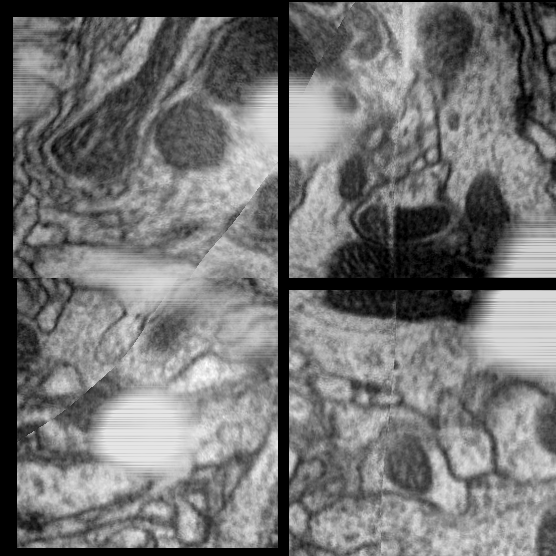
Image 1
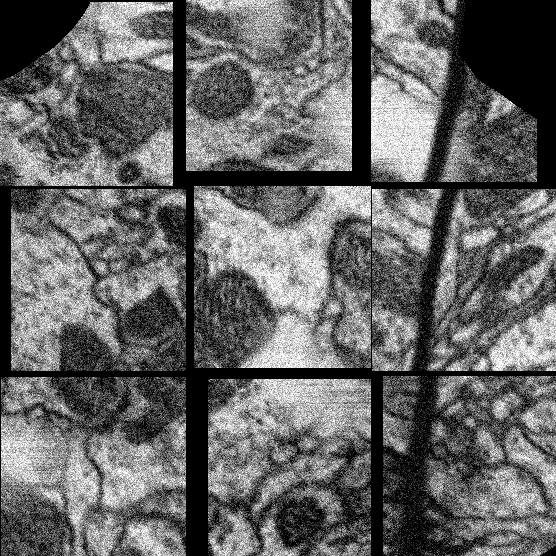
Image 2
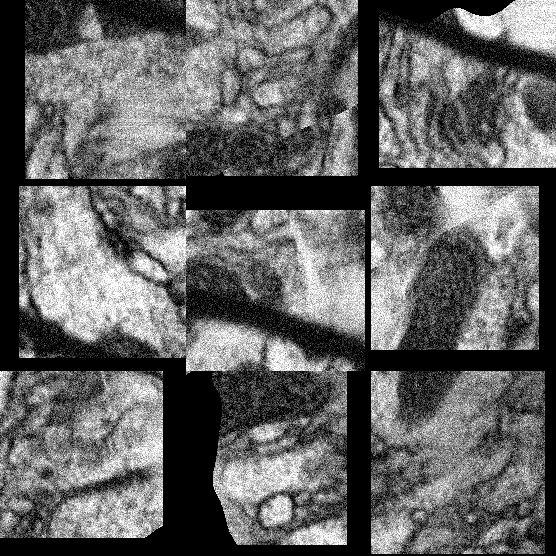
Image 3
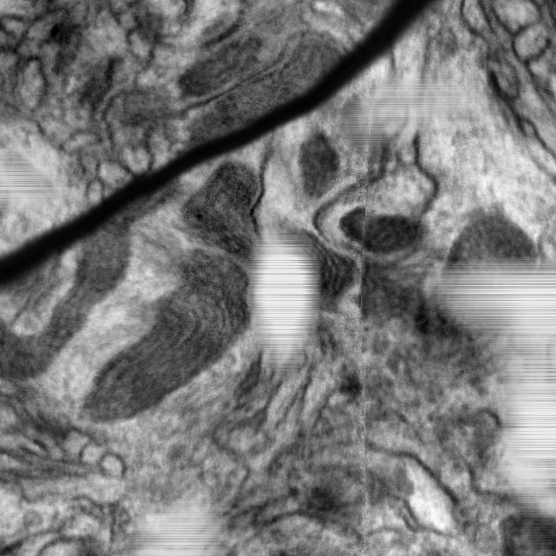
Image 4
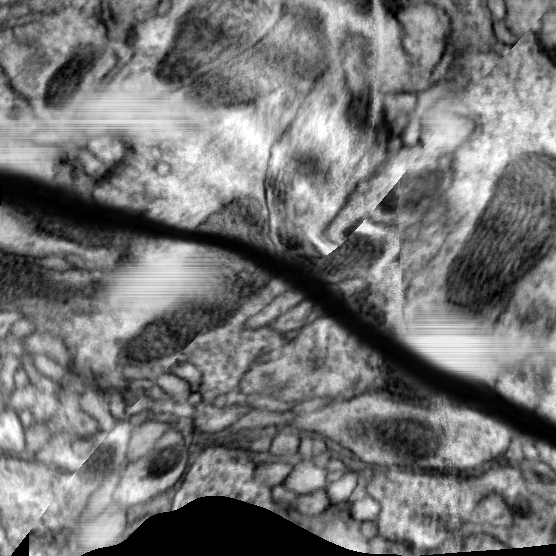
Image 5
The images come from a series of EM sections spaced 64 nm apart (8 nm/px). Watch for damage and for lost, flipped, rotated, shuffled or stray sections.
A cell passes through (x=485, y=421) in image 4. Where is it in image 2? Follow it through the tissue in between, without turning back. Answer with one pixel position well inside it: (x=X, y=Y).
(x=176, y=506)

